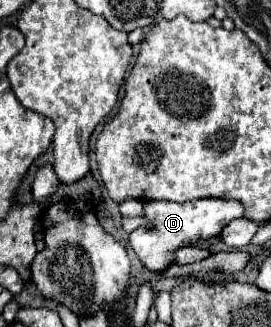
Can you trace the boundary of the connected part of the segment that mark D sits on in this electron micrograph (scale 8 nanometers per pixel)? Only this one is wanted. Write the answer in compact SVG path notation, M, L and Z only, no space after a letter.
M197 199L197 201L185 201L185 203L171 203L171 201L145 201L145 217L151 219L153 229L139 227L129 233L129 243L133 251L139 255L139 259L145 263L145 267L155 274L157 271L165 271L173 261L173 251L197 241L201 235L205 239L211 239L221 233L221 229L235 217L243 217L245 207L241 201L229 201L229 199Z

